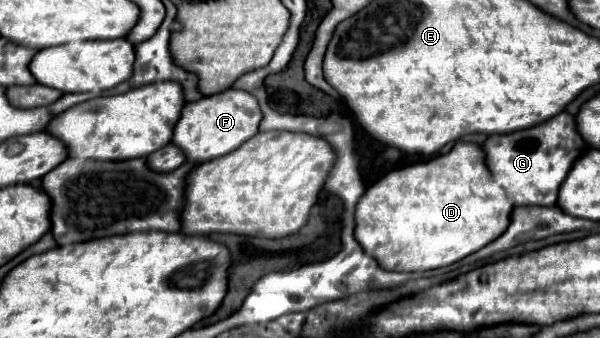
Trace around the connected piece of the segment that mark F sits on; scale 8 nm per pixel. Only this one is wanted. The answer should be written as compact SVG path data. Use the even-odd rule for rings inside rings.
M228 88L220 94L204 96L196 102L184 104L180 120L174 126L172 144L176 144L184 152L186 162L208 162L236 150L248 138L252 138L258 132L260 120L262 112L256 98L244 90Z

